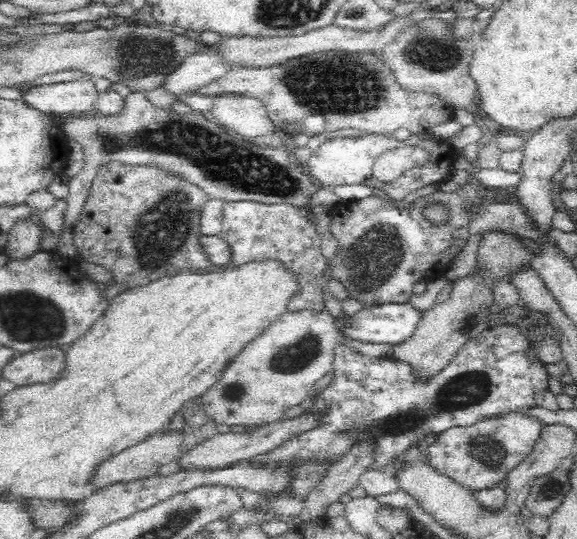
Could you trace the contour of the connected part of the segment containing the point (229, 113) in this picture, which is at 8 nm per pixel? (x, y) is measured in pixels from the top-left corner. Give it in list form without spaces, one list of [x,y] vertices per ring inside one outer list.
[[[224,93],[210,96],[213,106],[209,113],[218,124],[231,128],[241,136],[274,137],[276,129],[268,117],[264,102],[247,95]]]

